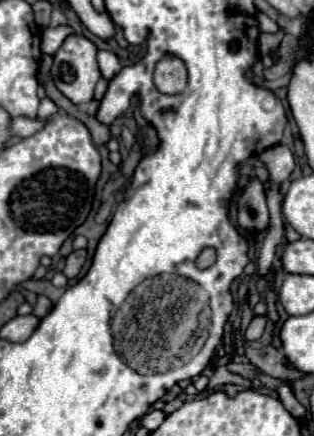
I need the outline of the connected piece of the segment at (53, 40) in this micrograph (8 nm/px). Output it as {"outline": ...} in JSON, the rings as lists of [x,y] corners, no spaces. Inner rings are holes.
{"outline":[[[48,27],[48,29],[44,29],[44,33],[42,33],[42,43],[40,43],[40,47],[42,47],[42,53],[44,55],[54,55],[56,51],[58,51],[58,47],[62,45],[62,41],[68,37],[68,35],[72,35],[74,31],[70,29],[70,27]]]}

